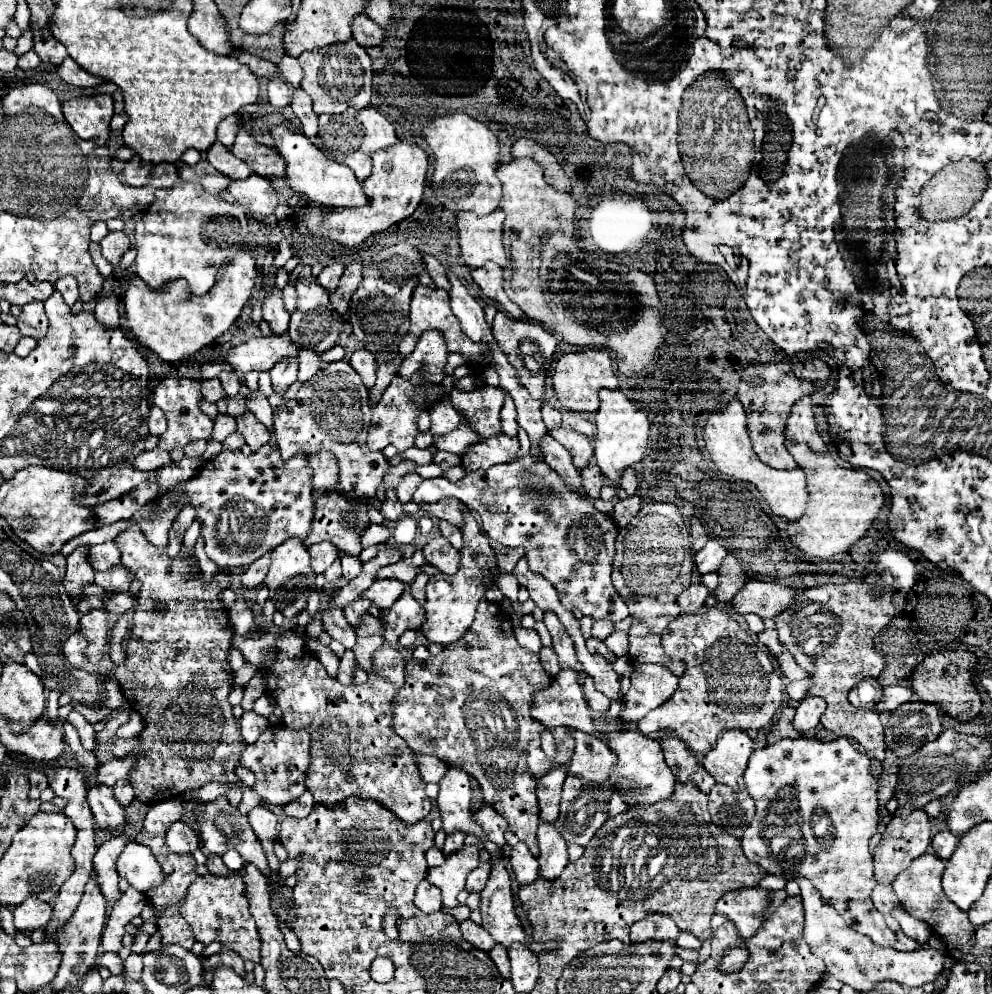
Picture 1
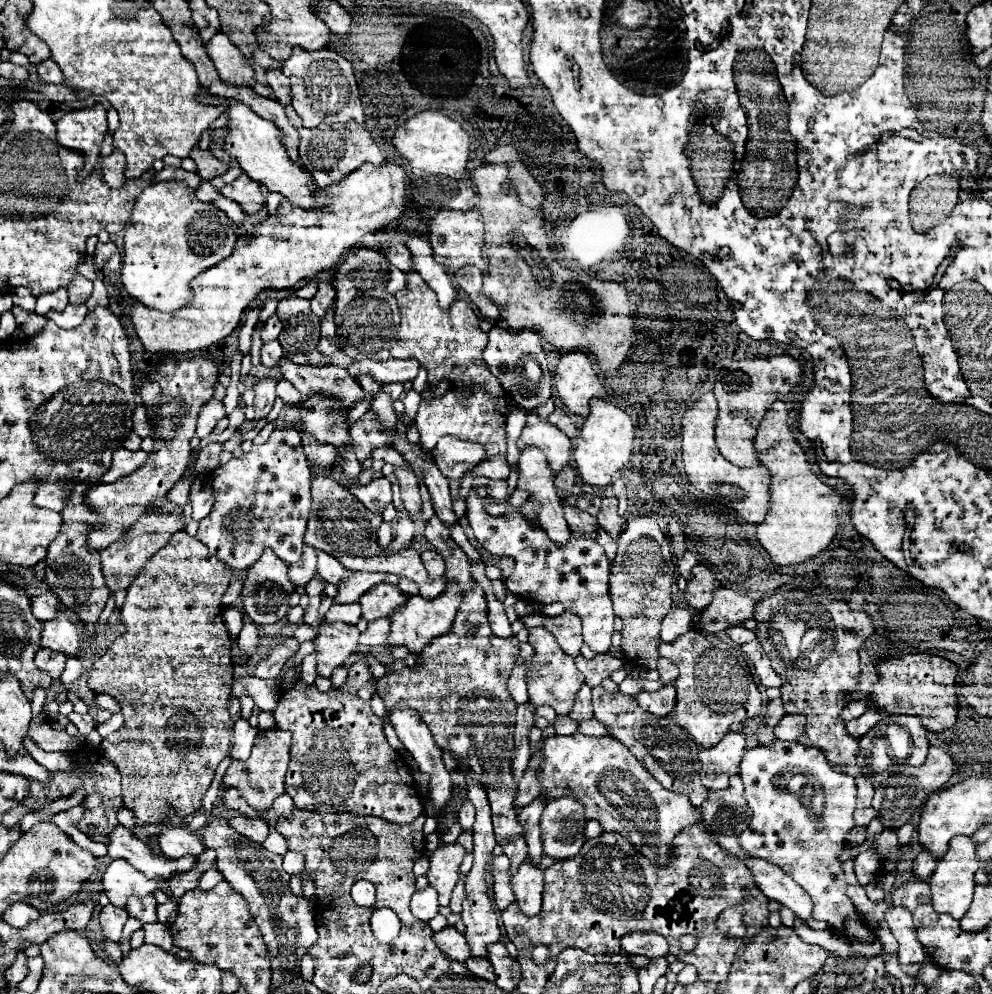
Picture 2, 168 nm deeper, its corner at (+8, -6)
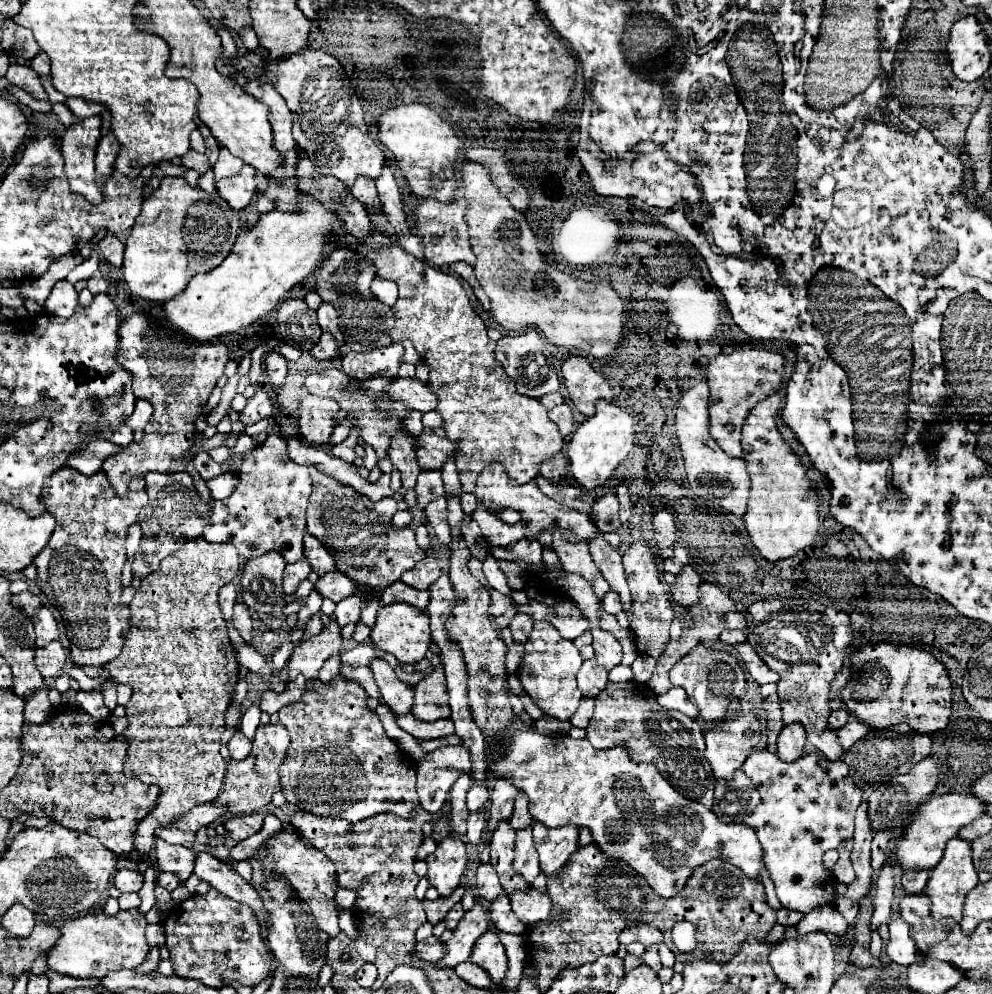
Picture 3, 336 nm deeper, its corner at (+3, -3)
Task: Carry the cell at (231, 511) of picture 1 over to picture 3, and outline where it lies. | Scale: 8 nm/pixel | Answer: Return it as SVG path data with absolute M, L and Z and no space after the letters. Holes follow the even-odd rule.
M269 434L263 444L253 446L243 454L237 466L239 484L225 500L213 502L203 538L211 544L233 544L241 558L257 558L265 552L281 552L287 562L297 562L303 556L305 508L313 484L309 466L289 458L287 436Z

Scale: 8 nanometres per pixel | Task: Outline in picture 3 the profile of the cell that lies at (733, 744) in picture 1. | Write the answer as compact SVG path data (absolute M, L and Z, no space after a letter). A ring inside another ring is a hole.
M747 716L743 720L743 726L741 718L737 718L729 722L729 728L711 728L705 734L705 756L713 768L715 778L731 780L761 740L759 720L755 716Z

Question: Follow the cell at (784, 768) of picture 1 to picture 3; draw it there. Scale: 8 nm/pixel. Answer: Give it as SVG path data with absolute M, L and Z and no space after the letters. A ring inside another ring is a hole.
M763 748L755 750L743 764L743 772L751 778L755 790L761 796L761 804L753 814L745 818L763 846L763 860L775 882L777 898L789 910L799 910L803 914L813 912L819 906L831 904L837 896L837 882L833 880L831 872L823 864L823 854L827 850L835 850L843 840L853 834L853 818L855 810L861 804L863 790L853 782L849 776L849 768L845 762L831 762L819 754L803 754L795 762L783 762L775 750Z

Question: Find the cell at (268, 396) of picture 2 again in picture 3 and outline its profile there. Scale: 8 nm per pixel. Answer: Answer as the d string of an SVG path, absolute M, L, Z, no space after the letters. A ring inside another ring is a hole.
M259 388L255 392L255 396L247 402L245 410L241 412L241 422L243 424L255 424L261 418L269 418L273 414L273 408L275 408L275 404L273 404L271 394L265 388Z

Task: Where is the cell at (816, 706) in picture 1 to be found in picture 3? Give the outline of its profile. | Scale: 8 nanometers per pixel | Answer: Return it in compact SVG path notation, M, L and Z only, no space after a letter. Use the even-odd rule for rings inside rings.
M801 722L785 724L777 736L777 754L781 760L797 760L803 754L805 746L805 728Z

